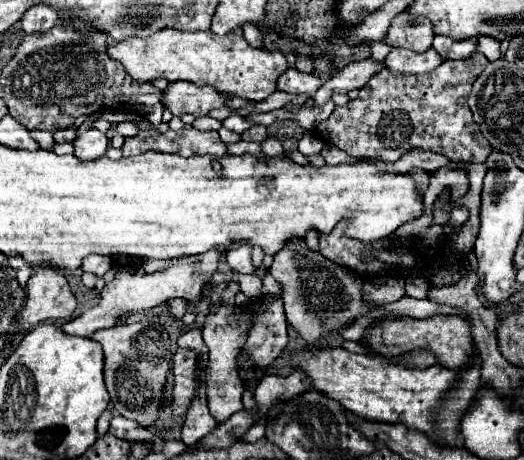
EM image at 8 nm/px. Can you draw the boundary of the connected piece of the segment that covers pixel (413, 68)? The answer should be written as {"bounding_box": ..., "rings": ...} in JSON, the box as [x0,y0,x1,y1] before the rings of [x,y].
{"bounding_box":[386,48,444,74],"rings":[[[394,48],[386,56],[386,68],[392,72],[402,72],[402,74],[424,74],[432,72],[436,66],[444,62],[436,50],[426,50],[426,52],[414,52],[406,48]]]}

